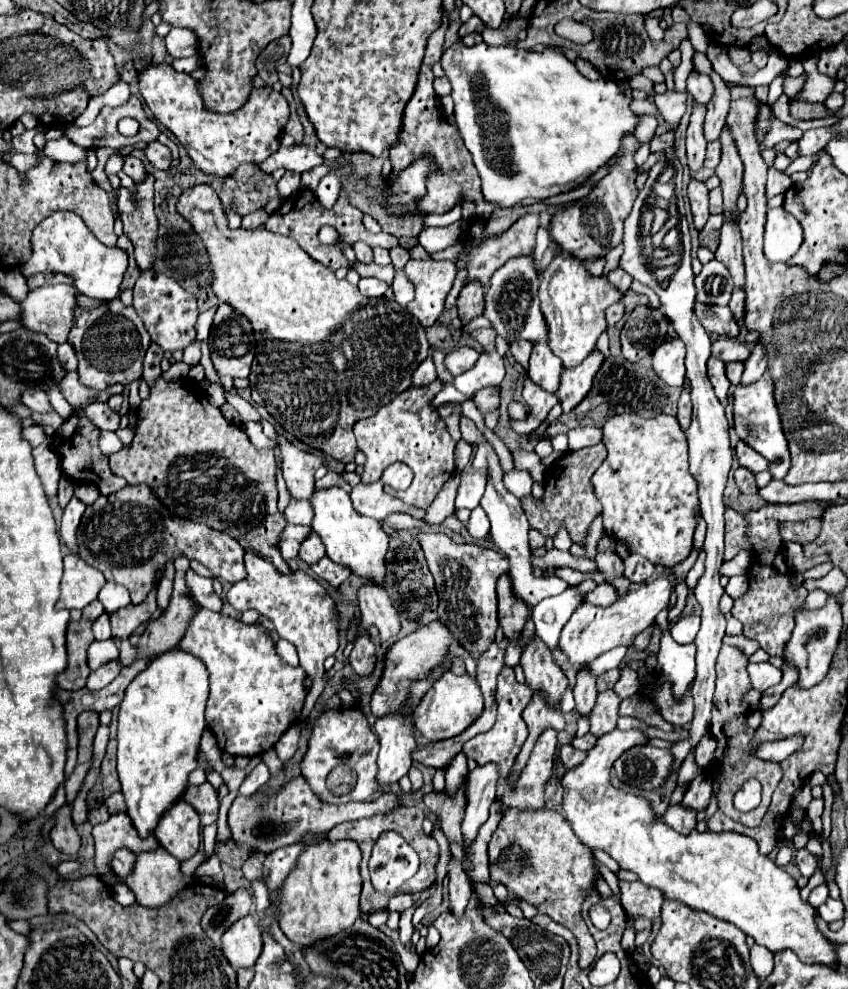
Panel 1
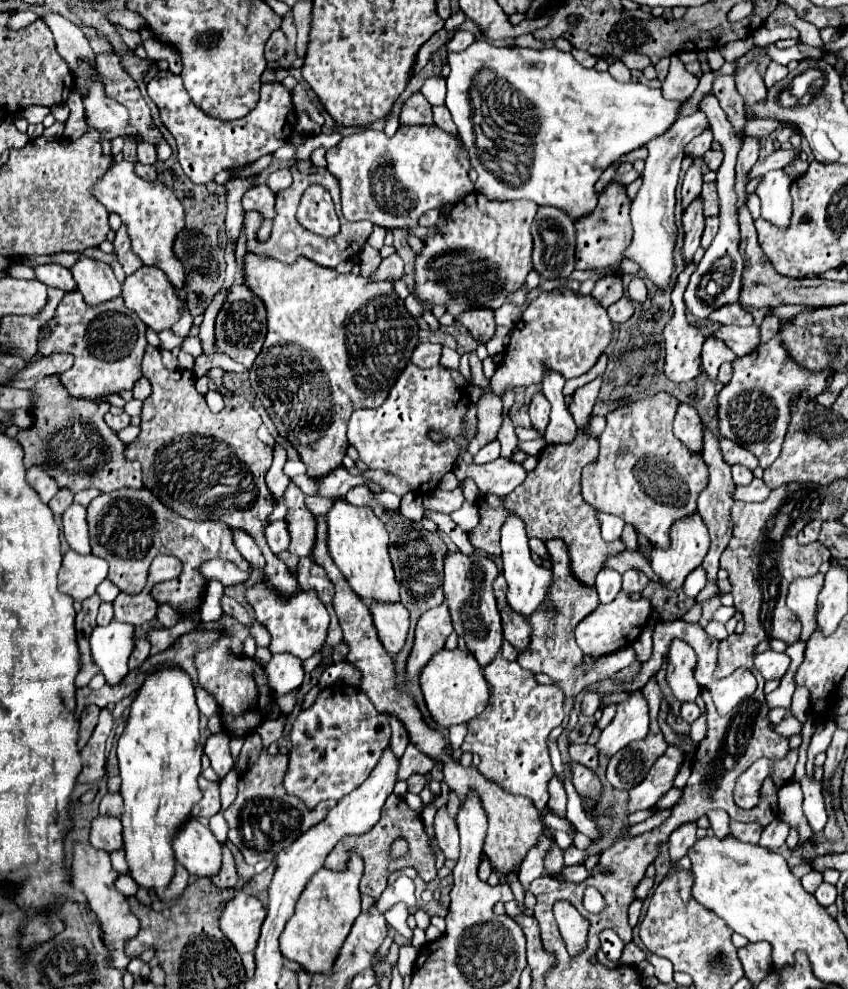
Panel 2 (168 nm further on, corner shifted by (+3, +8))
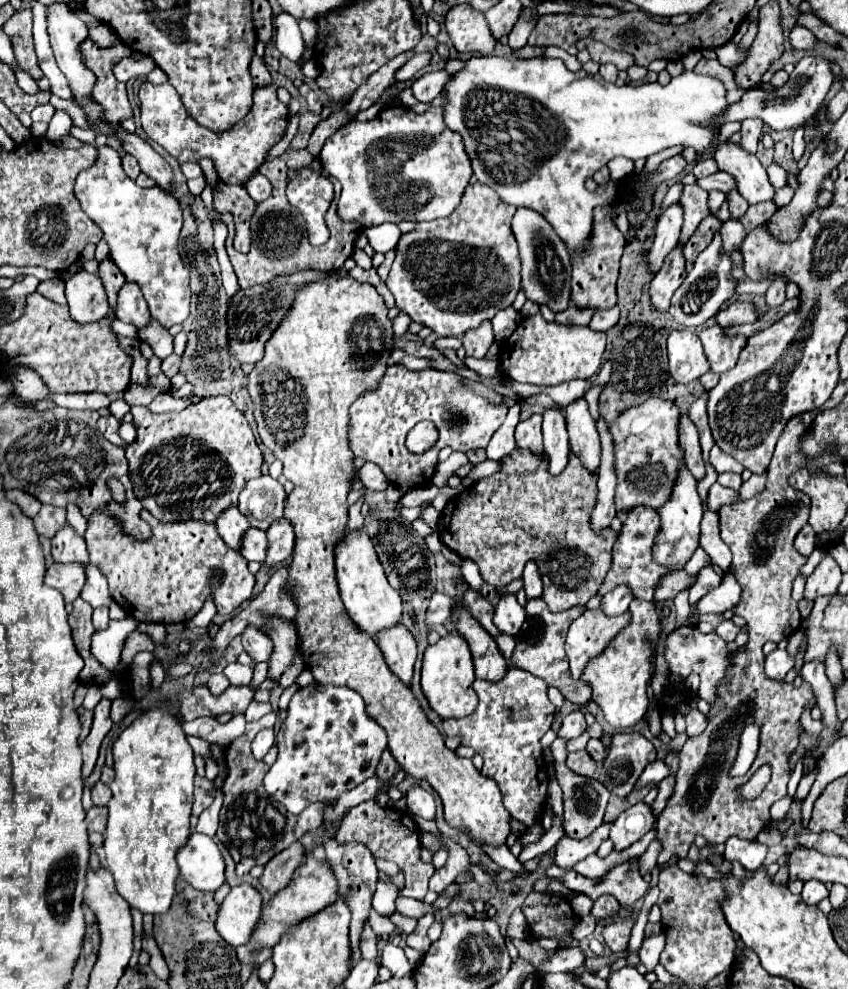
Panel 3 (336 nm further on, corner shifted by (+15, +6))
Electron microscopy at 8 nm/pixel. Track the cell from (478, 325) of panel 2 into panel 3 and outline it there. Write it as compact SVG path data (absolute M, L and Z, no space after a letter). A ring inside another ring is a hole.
M483 322L477 330L469 330L463 336L463 348L467 356L475 356L475 358L485 358L493 342L495 336L493 336L491 322Z

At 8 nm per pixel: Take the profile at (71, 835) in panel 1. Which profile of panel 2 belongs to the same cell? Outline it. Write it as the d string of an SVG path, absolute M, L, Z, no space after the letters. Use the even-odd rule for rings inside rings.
M73 844L73 888L83 892L89 900L91 910L97 914L101 926L103 926L103 942L109 948L109 960L115 968L125 970L129 964L129 958L123 952L123 942L131 936L137 934L139 930L139 920L131 914L129 904L123 894L119 894L113 888L113 882L117 880L117 872L111 868L109 854L95 850L91 844Z

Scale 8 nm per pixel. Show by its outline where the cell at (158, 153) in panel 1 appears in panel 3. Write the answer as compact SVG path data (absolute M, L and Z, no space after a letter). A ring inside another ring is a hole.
M129 154L123 156L123 170L125 170L125 174L127 174L131 180L135 180L135 178L141 174L139 162L137 162L133 156L129 156Z

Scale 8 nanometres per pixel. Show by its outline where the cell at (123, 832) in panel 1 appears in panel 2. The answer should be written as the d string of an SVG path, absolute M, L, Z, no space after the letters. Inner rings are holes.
M107 794L107 796L101 800L99 814L101 814L101 816L121 818L121 816L123 816L123 798L121 798L119 794Z

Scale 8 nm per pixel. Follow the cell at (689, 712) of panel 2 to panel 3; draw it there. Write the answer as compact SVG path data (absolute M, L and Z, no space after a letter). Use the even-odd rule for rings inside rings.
M691 710L685 716L685 722L687 722L687 736L699 736L707 726L707 718L699 710Z

